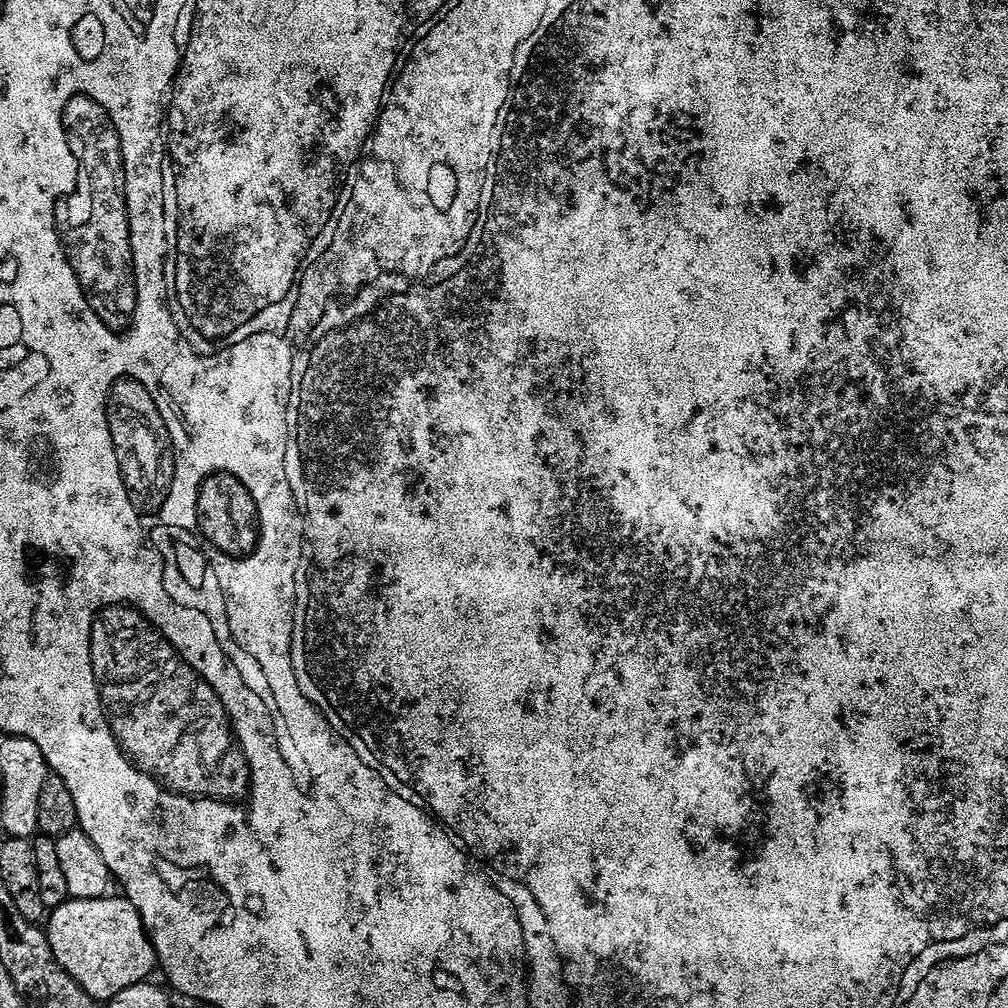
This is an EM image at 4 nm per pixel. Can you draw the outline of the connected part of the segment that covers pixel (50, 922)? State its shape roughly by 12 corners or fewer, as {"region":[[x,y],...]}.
{"region":[[123,895],[69,898],[54,958],[96,1000],[145,983],[156,947]]}

